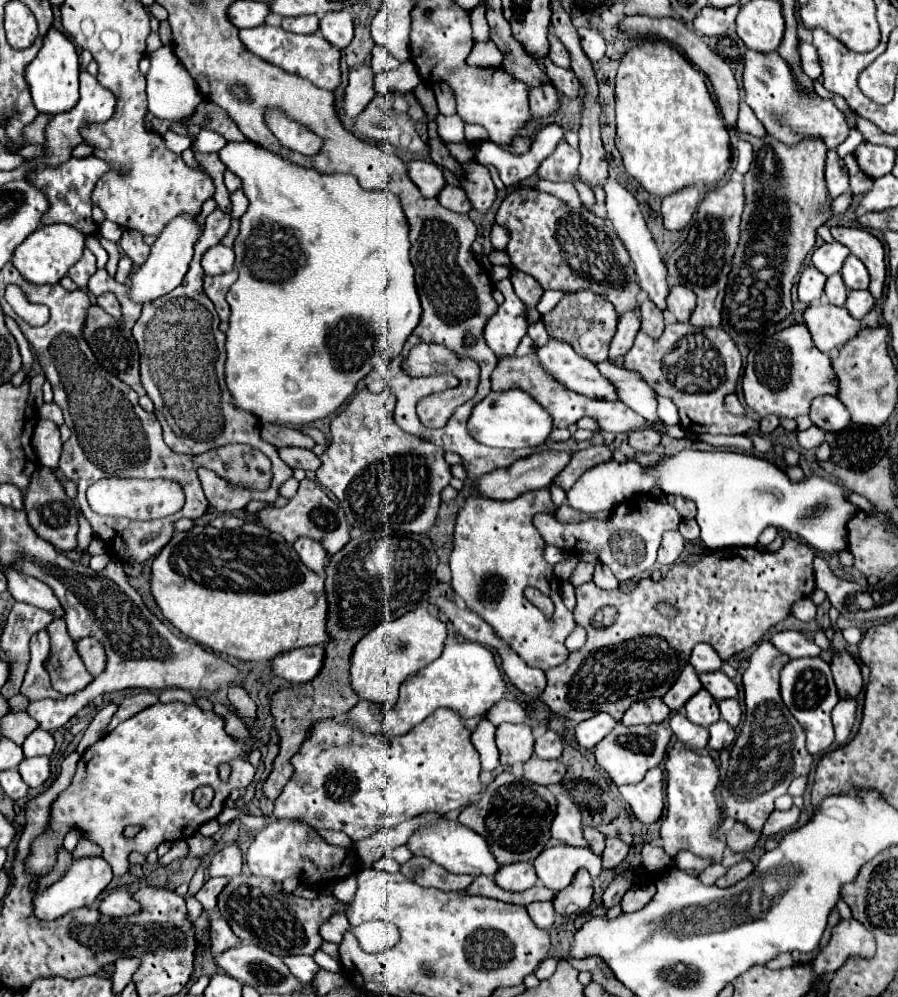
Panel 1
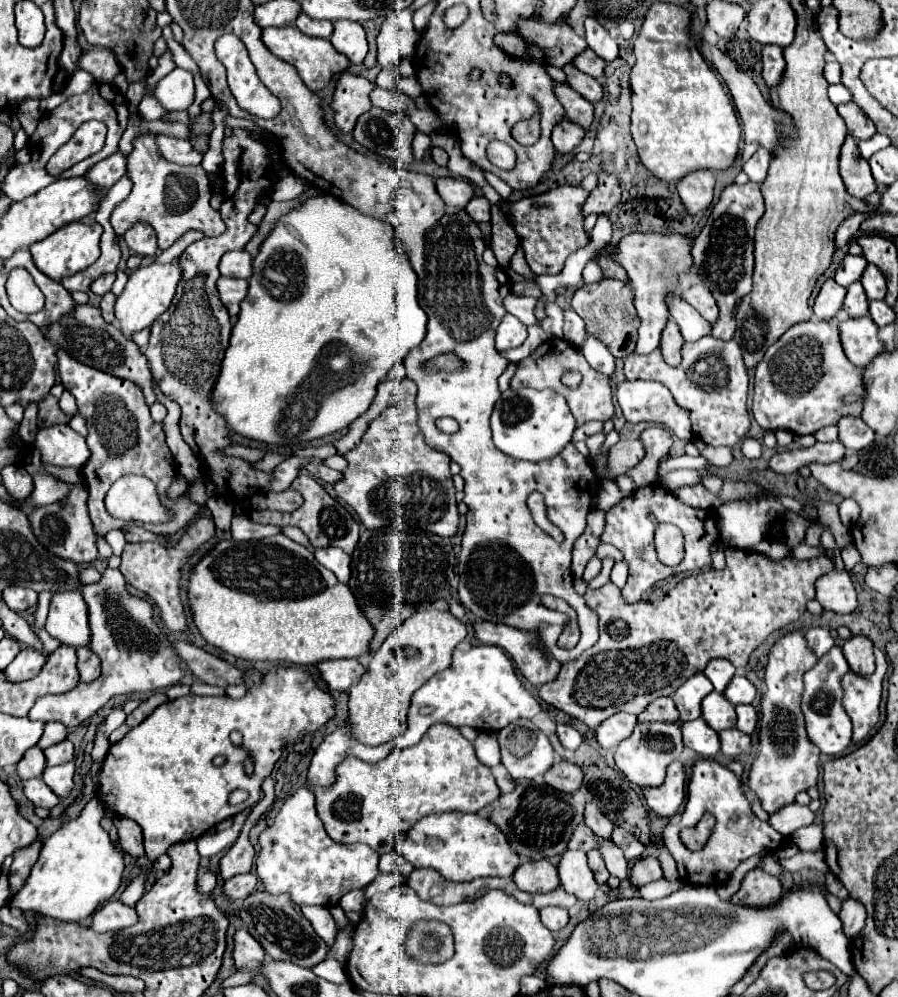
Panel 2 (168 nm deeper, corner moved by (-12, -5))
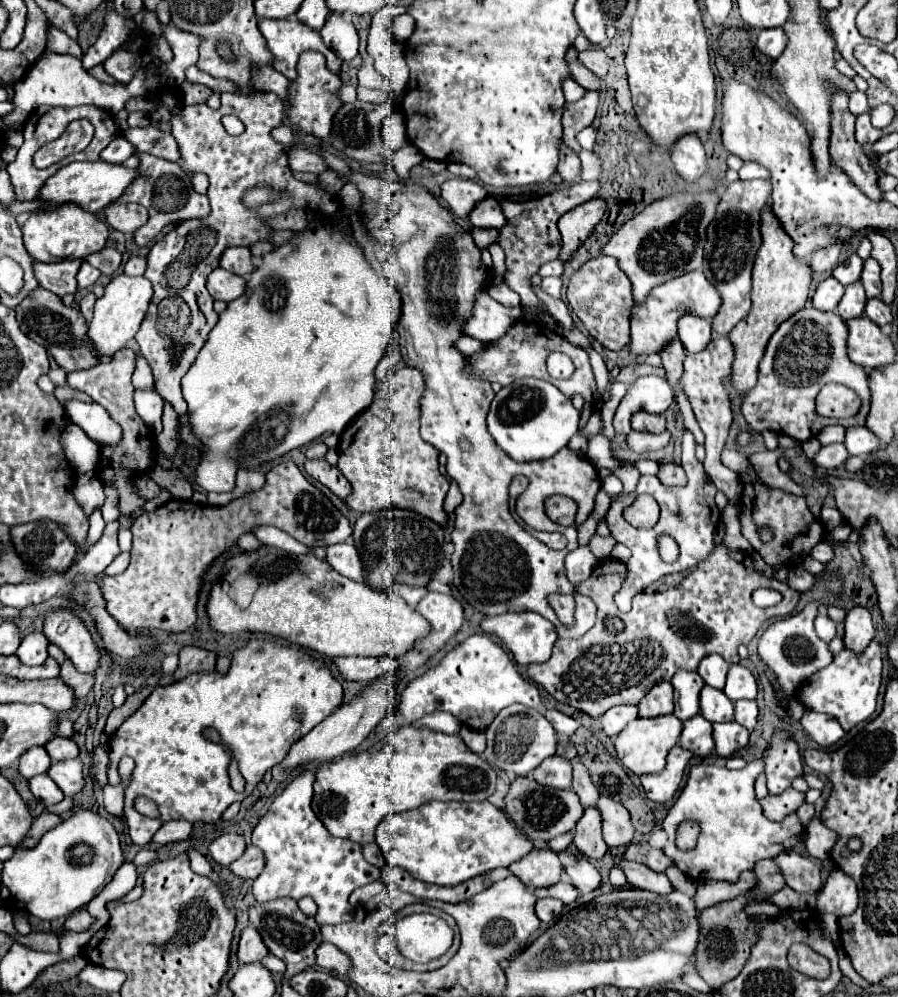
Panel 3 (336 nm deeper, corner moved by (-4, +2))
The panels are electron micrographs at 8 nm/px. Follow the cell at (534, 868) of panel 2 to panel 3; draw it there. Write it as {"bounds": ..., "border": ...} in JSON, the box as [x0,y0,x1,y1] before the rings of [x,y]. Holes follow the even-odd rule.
{"bounds":[509,850,563,890],"border":[[[531,850],[525,858],[513,862],[509,872],[519,876],[531,890],[553,886],[563,878],[563,866],[551,850]]]}

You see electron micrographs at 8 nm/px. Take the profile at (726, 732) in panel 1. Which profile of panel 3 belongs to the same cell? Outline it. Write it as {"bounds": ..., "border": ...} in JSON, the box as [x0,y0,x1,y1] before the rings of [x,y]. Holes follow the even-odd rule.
{"bounds":[713,722,749,758],"border":[[[721,722],[721,724],[713,724],[713,738],[715,738],[717,756],[729,758],[747,746],[749,730],[745,730],[737,722]]]}

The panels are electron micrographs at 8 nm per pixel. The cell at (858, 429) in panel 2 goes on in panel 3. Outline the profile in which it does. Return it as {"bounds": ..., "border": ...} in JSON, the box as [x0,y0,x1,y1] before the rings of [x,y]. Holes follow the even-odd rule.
{"bounds":[845,426,881,456],"border":[[[853,426],[853,428],[847,428],[845,446],[851,456],[867,456],[877,452],[881,444],[879,444],[879,438],[865,426]]]}

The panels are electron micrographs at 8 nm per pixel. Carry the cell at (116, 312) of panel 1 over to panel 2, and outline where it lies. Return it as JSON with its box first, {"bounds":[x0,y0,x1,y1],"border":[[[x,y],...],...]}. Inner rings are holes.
{"bounds":[101,293,117,323],"border":[[[105,293],[103,295],[103,299],[101,299],[101,315],[105,317],[105,321],[109,321],[109,323],[117,323],[117,317],[113,317],[113,305],[115,305],[115,293]]]}

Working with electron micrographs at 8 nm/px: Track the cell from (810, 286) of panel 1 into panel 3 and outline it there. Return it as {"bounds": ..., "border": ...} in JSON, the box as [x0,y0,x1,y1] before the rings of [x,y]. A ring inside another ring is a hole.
{"bounds":[813,276,845,310],"border":[[[829,276],[817,286],[815,296],[813,296],[813,306],[817,310],[835,310],[839,300],[843,298],[843,292],[845,288],[833,276]]]}

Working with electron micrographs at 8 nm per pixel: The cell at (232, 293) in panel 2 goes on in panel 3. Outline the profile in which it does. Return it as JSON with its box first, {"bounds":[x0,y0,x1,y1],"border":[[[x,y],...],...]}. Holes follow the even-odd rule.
{"bounds":[207,266,245,302],"border":[[[219,266],[209,274],[207,290],[213,296],[213,300],[231,302],[245,292],[245,278],[241,278],[237,274],[231,274],[231,272],[227,272]]]}

